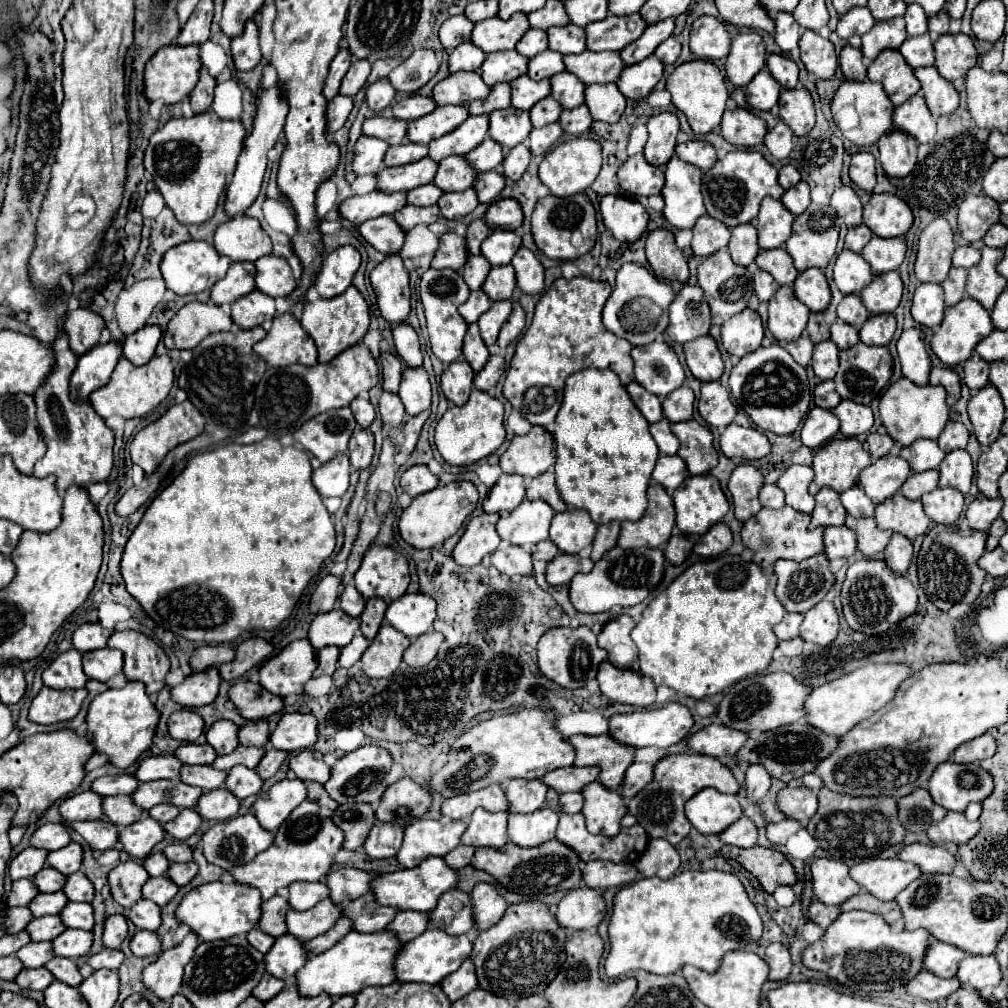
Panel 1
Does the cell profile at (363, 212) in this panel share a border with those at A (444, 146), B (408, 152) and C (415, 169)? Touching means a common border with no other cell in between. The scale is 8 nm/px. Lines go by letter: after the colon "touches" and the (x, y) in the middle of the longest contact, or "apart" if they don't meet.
A: apart
B: apart
C: touches (390, 191)

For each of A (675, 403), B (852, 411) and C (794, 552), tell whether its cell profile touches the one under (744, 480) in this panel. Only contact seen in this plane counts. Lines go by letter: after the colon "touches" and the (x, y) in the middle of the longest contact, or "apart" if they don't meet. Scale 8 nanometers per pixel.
A: apart
B: apart
C: touches (752, 516)

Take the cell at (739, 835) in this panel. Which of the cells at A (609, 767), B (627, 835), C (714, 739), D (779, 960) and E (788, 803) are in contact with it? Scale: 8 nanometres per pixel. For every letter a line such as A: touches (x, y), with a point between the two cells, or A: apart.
A: apart
B: apart
C: apart
D: apart
E: apart

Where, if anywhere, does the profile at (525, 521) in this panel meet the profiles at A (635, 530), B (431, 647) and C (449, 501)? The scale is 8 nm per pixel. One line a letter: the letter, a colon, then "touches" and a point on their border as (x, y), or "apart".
A: apart
B: apart
C: apart

